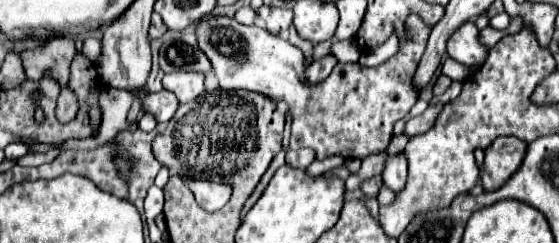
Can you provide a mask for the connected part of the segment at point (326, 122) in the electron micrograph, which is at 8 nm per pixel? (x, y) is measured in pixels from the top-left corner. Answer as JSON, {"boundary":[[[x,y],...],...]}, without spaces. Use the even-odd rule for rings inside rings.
{"boundary":[[[202,21],[198,25],[198,43],[200,49],[208,55],[212,61],[214,73],[218,77],[218,83],[222,89],[246,89],[256,91],[260,95],[266,95],[274,103],[286,103],[288,111],[292,113],[292,137],[290,137],[290,149],[302,149],[310,147],[316,151],[316,159],[322,161],[332,155],[340,155],[344,159],[364,159],[376,153],[388,151],[388,145],[392,141],[392,129],[394,123],[410,111],[410,107],[416,103],[418,95],[412,93],[412,77],[418,67],[418,61],[426,49],[426,35],[414,35],[412,41],[402,41],[400,51],[388,59],[386,63],[378,67],[364,67],[360,63],[338,63],[334,71],[324,79],[324,83],[308,85],[306,81],[306,59],[304,53],[294,47],[292,43],[280,39],[278,35],[268,33],[266,29],[260,29],[256,25],[246,27],[238,21],[234,23],[208,23]],[[244,39],[246,47],[232,51],[230,55],[224,55],[224,43]]]}

